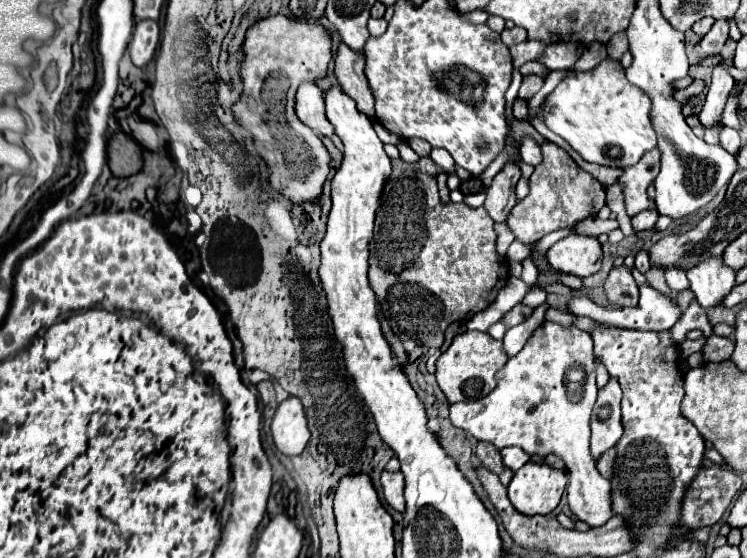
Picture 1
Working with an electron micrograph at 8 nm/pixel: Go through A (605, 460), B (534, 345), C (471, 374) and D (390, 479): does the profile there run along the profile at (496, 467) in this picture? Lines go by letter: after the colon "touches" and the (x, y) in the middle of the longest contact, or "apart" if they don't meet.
A: apart
B: touches (491, 443)
C: apart
D: apart

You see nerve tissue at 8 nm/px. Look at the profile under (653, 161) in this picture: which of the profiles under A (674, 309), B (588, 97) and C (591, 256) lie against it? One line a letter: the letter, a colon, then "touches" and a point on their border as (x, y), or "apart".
A: apart
B: touches (640, 158)
C: apart

